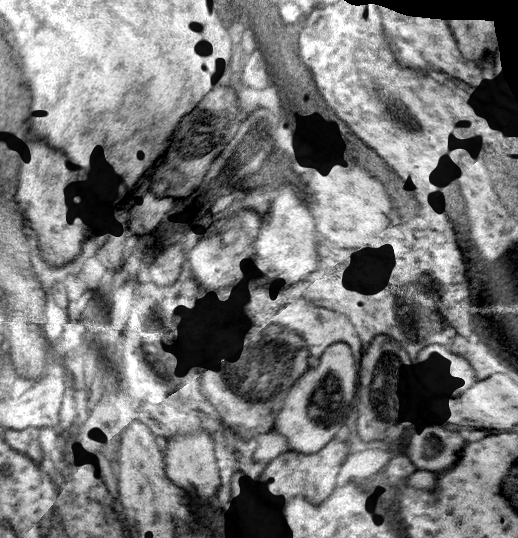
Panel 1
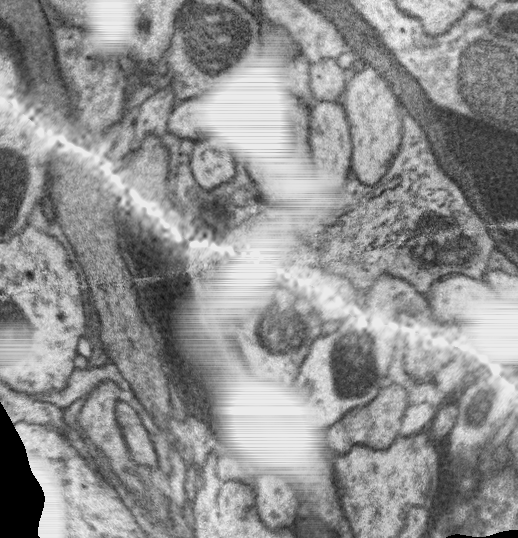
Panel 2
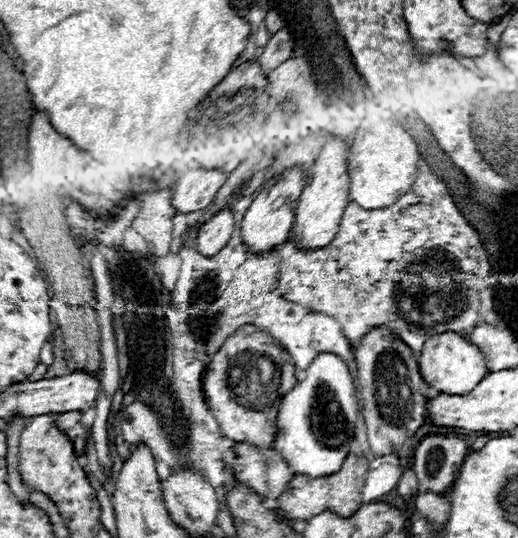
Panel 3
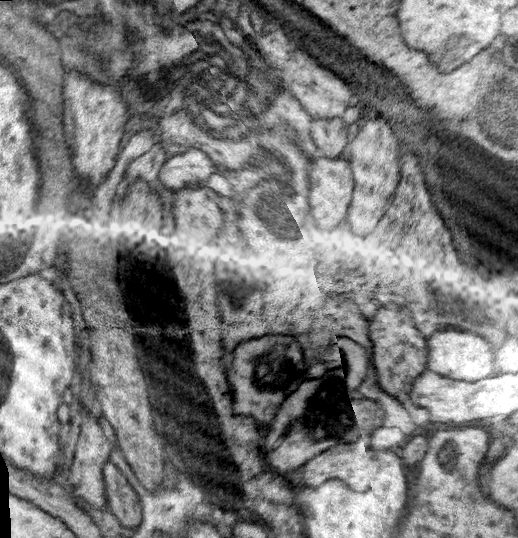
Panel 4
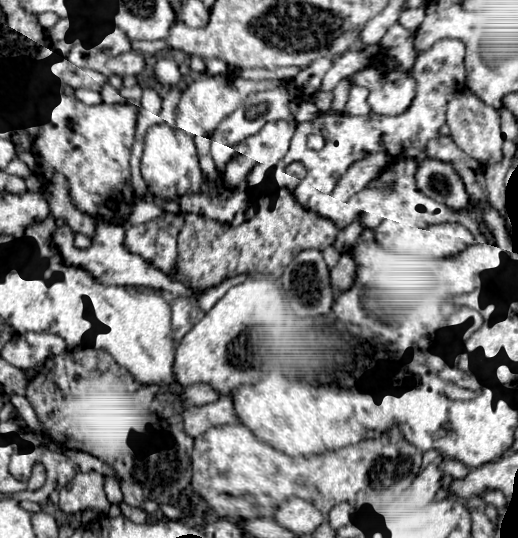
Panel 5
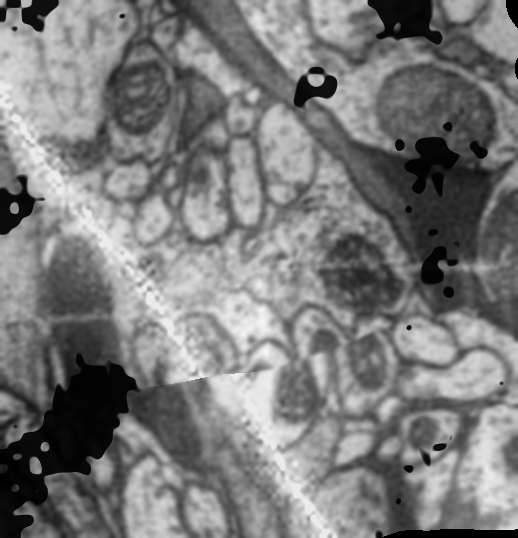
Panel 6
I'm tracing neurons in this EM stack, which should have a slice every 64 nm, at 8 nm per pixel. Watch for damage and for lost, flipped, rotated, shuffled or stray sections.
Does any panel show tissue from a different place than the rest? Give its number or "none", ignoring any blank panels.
5

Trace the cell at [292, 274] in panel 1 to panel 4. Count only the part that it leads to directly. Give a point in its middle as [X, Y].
[334, 187]

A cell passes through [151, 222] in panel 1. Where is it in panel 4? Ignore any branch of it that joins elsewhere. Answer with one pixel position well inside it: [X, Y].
[187, 170]

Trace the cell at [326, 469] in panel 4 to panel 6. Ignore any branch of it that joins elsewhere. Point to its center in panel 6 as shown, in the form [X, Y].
[311, 459]

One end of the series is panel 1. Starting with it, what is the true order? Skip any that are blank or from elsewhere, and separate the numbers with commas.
1, 3, 6, 2, 4

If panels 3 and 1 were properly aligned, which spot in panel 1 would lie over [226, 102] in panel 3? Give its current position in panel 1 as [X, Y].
[209, 112]

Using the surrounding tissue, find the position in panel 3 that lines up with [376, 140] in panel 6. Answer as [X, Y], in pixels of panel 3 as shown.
[473, 157]

